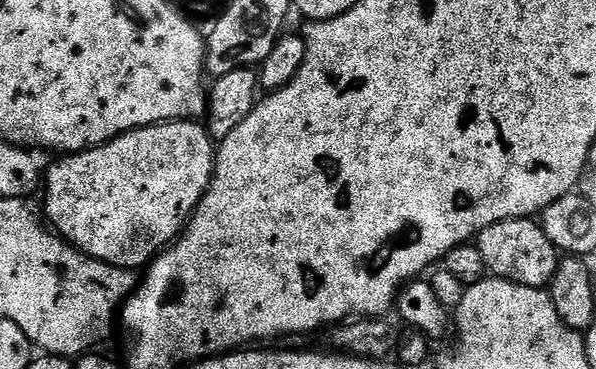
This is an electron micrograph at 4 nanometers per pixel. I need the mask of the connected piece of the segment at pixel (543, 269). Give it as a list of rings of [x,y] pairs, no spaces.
[[[513,218],[484,228],[478,234],[476,245],[480,256],[484,256],[487,271],[496,278],[546,288],[558,271],[560,251],[548,240],[541,225],[529,218]]]

